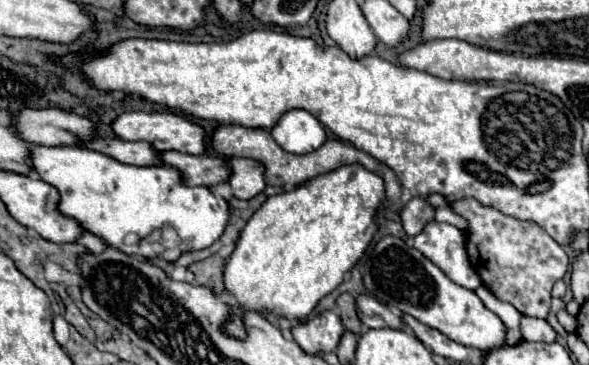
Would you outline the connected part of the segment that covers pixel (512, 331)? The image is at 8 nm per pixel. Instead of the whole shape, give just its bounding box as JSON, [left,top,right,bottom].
[476,286,522,346]

